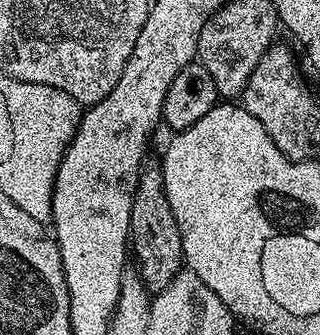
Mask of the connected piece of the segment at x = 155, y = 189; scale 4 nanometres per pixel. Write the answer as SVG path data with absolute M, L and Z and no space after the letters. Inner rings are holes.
M147 160L138 176L138 190L132 203L130 220L130 245L133 260L134 257L138 260L136 272L151 294L168 287L168 283L172 283L174 276L183 268L180 227L176 227L176 215L172 215L172 203L168 203L168 195L164 191L162 166L157 160Z

